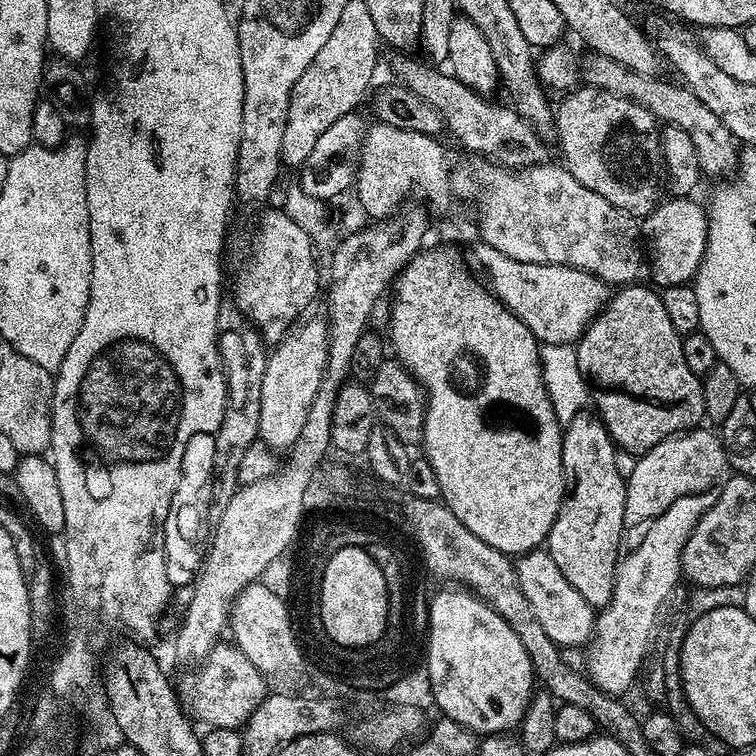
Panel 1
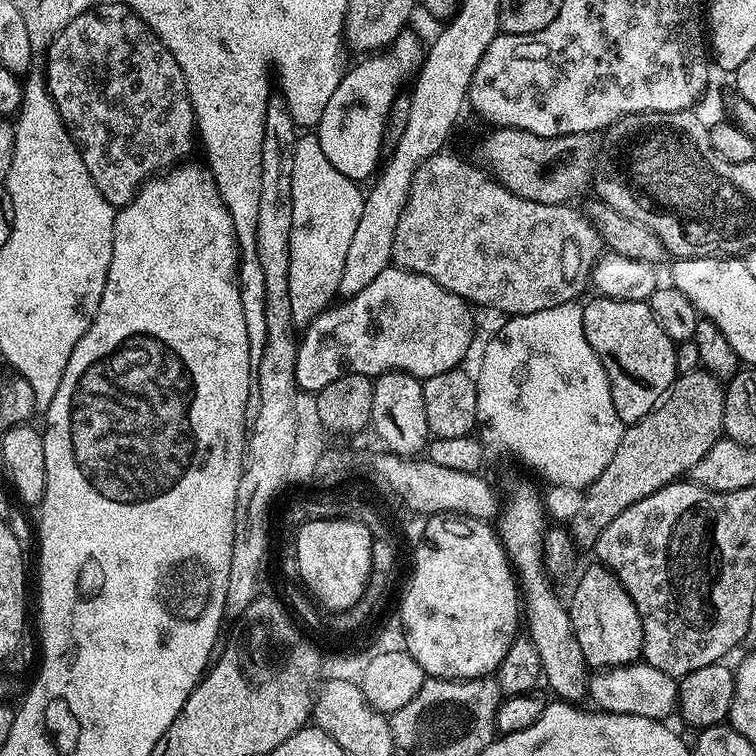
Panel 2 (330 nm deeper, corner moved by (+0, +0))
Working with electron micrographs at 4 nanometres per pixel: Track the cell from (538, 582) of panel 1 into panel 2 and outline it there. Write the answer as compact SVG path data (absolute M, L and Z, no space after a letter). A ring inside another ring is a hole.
M637 662L627 664L622 668L603 671L589 679L588 696L597 704L599 711L604 714L634 714L651 720L667 721L671 712L678 708L677 677L658 670L653 664Z

